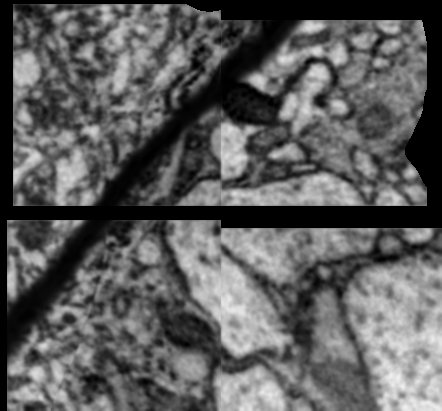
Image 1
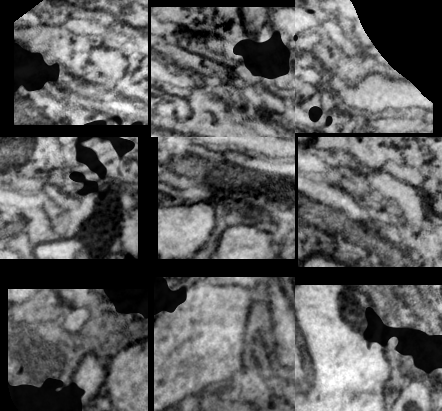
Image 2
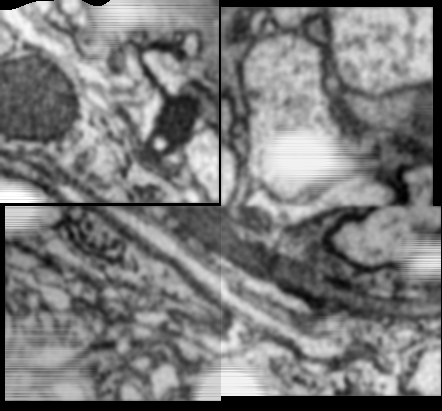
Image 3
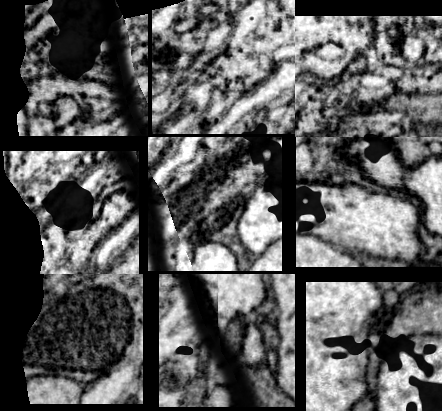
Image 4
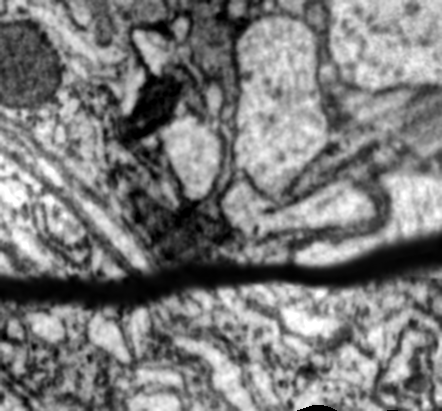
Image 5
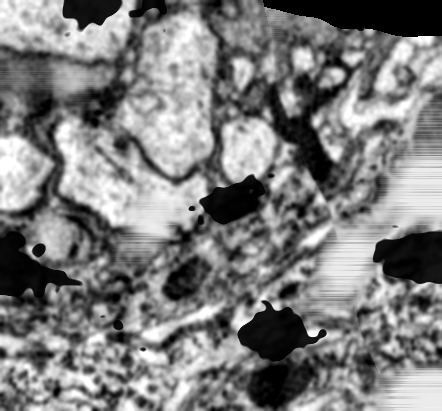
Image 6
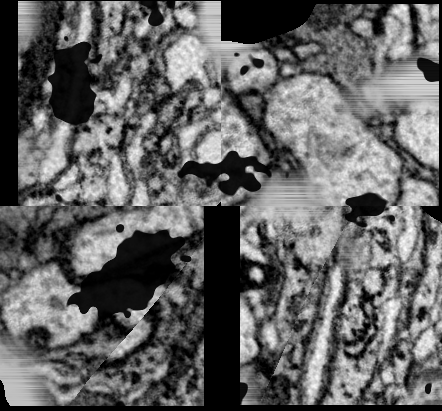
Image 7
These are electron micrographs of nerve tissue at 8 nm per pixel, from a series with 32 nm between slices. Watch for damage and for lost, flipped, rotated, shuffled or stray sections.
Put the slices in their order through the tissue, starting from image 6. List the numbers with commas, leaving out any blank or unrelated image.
6, 1, 4, 7, 3, 5, 2

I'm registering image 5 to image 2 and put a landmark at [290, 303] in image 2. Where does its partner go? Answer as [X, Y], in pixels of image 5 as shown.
[302, 226]

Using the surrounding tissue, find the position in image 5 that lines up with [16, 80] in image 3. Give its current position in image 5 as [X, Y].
[5, 44]

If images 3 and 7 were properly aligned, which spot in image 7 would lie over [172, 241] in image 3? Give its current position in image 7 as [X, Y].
[308, 385]

